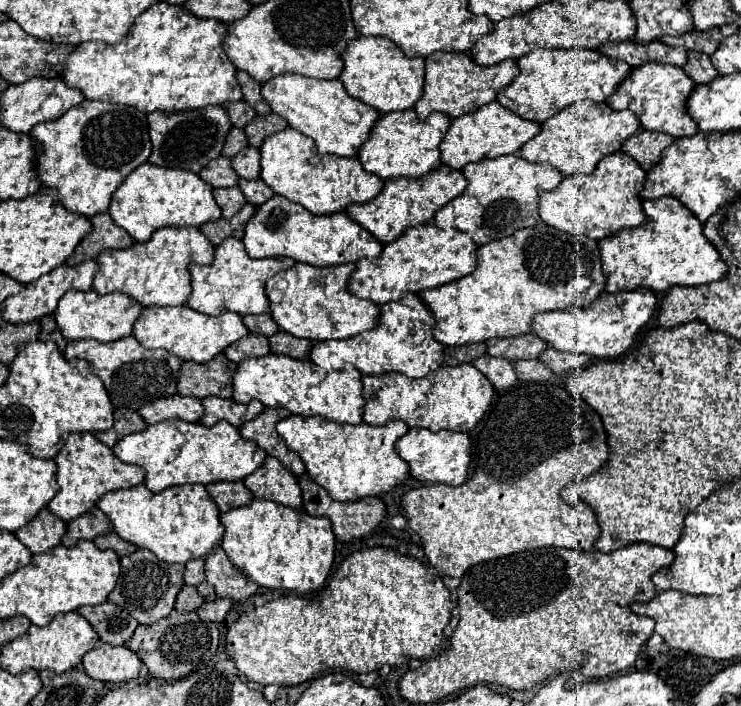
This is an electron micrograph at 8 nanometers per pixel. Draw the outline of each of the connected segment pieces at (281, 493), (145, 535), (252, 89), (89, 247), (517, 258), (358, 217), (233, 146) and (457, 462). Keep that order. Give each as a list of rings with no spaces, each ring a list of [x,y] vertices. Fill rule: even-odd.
[[[268,457],[258,471],[244,479],[244,485],[258,499],[270,499],[292,509],[302,509],[298,479],[286,471],[276,457]]]
[[[136,485],[104,495],[98,507],[108,515],[114,531],[124,541],[152,551],[166,563],[188,563],[190,559],[206,557],[206,553],[212,553],[222,543],[224,525],[220,523],[220,511],[204,485],[168,487],[162,493],[152,493],[146,485]]]
[[[238,71],[238,73],[236,73],[236,77],[238,77],[238,81],[240,81],[244,101],[246,101],[246,103],[250,103],[250,105],[256,109],[256,113],[258,113],[258,115],[272,113],[270,105],[264,101],[264,97],[262,97],[262,93],[260,93],[260,87],[262,87],[262,85],[260,85],[258,81],[254,81],[254,79],[252,79],[248,73],[244,73],[244,71]]]
[[[100,213],[90,217],[92,231],[78,243],[72,253],[74,263],[82,263],[88,259],[96,259],[106,249],[128,249],[134,245],[134,239],[120,229],[108,213]]]
[[[538,223],[530,229],[520,229],[512,237],[486,243],[478,247],[478,265],[476,269],[452,283],[446,283],[436,289],[422,291],[420,297],[436,315],[434,339],[446,347],[482,343],[488,339],[518,337],[532,331],[532,321],[536,313],[560,311],[572,305],[584,307],[596,301],[606,291],[606,277],[600,261],[600,247],[596,241],[584,235],[570,235],[558,229],[552,229],[544,223]]]
[[[442,165],[416,181],[390,179],[384,183],[384,189],[376,199],[368,203],[354,203],[346,211],[358,225],[368,229],[380,243],[390,243],[392,239],[398,239],[408,227],[432,223],[436,211],[442,209],[448,201],[456,199],[462,191],[466,191],[466,177],[462,175],[462,171],[448,169],[448,165]]]
[[[232,127],[232,131],[228,133],[226,137],[226,143],[224,143],[224,155],[226,157],[234,157],[236,153],[240,153],[242,149],[248,147],[248,141],[244,137],[244,129],[238,129],[238,127]]]
[[[410,429],[396,441],[396,451],[410,465],[412,477],[444,485],[462,485],[468,479],[468,467],[472,461],[472,437],[468,433],[456,431],[432,433],[430,429]]]

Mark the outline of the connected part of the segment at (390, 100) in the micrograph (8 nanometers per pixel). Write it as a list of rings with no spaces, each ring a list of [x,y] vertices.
[[[358,37],[342,53],[344,71],[340,81],[350,97],[378,109],[380,113],[404,111],[416,105],[424,93],[424,59],[404,57],[400,47],[386,37]]]

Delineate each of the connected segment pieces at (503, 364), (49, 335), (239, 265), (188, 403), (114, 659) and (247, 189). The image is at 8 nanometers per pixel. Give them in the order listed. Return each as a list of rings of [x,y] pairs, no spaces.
[[[480,357],[474,367],[478,371],[482,371],[490,383],[494,385],[494,389],[502,391],[502,389],[510,389],[518,383],[518,377],[516,377],[516,371],[514,371],[514,365],[506,359],[498,359],[498,357]]]
[[[54,315],[42,317],[42,319],[40,319],[40,325],[42,325],[40,339],[42,339],[42,341],[54,341],[54,343],[60,347],[60,351],[64,351],[66,345],[68,345],[68,341],[62,337],[62,333],[60,333],[60,329],[58,329],[58,325],[56,325]]]
[[[228,237],[216,247],[216,259],[212,265],[190,265],[192,273],[192,295],[188,305],[206,315],[218,315],[228,309],[240,315],[260,315],[270,311],[270,301],[266,295],[266,281],[280,271],[286,271],[296,261],[288,257],[276,259],[252,259],[248,257],[240,239]]]
[[[174,395],[168,399],[158,399],[154,403],[148,403],[140,409],[140,415],[148,425],[160,423],[164,419],[182,419],[196,423],[204,415],[204,407],[200,399],[194,397],[184,397],[184,395]]]
[[[100,643],[96,649],[84,655],[82,665],[92,679],[120,683],[140,677],[140,669],[144,663],[140,661],[140,655],[132,653],[132,649],[124,645],[112,647],[108,643]]]
[[[240,179],[238,187],[240,187],[240,191],[244,193],[246,201],[252,203],[252,205],[256,205],[256,207],[260,207],[264,201],[268,201],[268,199],[274,195],[274,191],[272,191],[262,179],[256,179],[256,181]]]

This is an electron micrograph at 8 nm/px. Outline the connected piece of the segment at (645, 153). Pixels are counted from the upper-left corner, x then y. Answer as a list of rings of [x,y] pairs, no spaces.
[[[640,131],[638,135],[630,137],[624,145],[622,151],[634,157],[644,171],[650,171],[654,165],[660,163],[662,151],[674,143],[674,137],[668,133],[658,133],[658,131]]]

